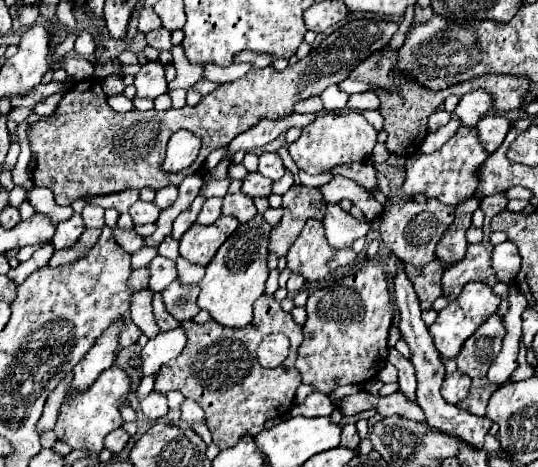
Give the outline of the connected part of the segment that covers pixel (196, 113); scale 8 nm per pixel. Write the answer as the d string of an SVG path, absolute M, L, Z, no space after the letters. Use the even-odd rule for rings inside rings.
M351 20L329 34L319 46L313 46L307 58L287 66L283 72L275 72L271 66L249 70L239 80L219 84L211 94L203 96L199 104L179 110L131 110L121 114L107 104L107 96L97 80L93 82L89 78L75 82L63 94L53 114L43 116L27 128L31 152L37 162L33 170L33 186L51 188L59 206L71 206L73 200L85 196L105 196L127 188L141 190L145 186L157 190L171 182L179 184L187 174L199 172L213 150L227 146L237 134L255 126L261 118L283 118L293 112L295 102L319 96L327 86L343 82L361 60L385 48L397 28L395 22L385 20ZM181 128L191 130L201 138L197 160L175 174L157 172L157 164L163 164L165 146L171 134Z

